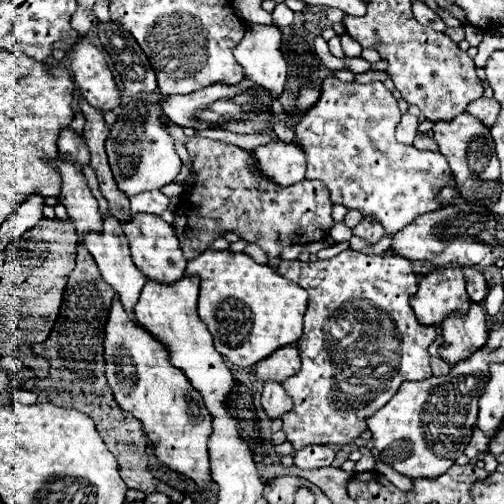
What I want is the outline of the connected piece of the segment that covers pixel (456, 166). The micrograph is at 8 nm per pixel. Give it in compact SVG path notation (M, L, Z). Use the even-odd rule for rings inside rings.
M462 113L460 117L454 117L452 121L438 121L434 125L434 141L440 147L440 153L448 159L450 169L456 179L456 189L460 197L468 201L476 199L488 199L496 201L500 197L500 167L498 167L498 157L494 151L494 141L490 135L490 129L476 121L476 117ZM486 183L494 183L496 187L484 187Z

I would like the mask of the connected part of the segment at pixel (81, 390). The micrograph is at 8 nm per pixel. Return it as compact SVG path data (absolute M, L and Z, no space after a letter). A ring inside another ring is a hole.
M78 245L76 269L68 275L60 315L52 327L52 333L48 335L46 341L32 345L34 353L50 361L50 375L44 381L28 379L24 381L22 389L32 391L54 405L74 407L92 417L108 451L112 451L114 457L118 459L120 477L130 489L144 491L146 495L160 491L170 497L170 503L182 503L184 493L152 477L148 469L146 437L142 433L142 425L132 413L120 409L104 375L104 325L108 321L108 309L114 297L116 297L114 289L110 289L110 285L102 281L92 255L84 249L84 245Z

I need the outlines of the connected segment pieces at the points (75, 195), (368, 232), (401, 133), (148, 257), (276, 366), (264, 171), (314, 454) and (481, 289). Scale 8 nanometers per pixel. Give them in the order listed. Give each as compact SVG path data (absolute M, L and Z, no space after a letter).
M64 157L56 161L62 175L60 203L68 211L68 219L74 223L78 235L102 233L102 217L98 213L98 203L92 197L82 171L78 171Z
M364 217L364 219L354 227L354 235L356 235L356 237L362 237L362 239L368 241L368 243L378 243L378 241L384 237L384 229L382 229L380 223Z
M404 113L398 127L396 127L396 139L404 145L412 145L416 133L418 133L418 119L410 113Z
M132 215L130 223L122 225L124 235L128 237L128 245L132 251L132 259L136 263L136 267L150 279L150 281L158 281L158 283L176 283L178 279L184 277L184 269L186 269L186 259L180 251L178 239L174 235L172 225L168 225L166 221L162 221L156 215Z
M286 345L282 349L278 349L276 353L262 359L254 367L254 371L262 383L266 383L266 381L284 383L288 377L296 375L298 369L300 369L300 357L298 357L296 345Z
M272 141L264 147L258 147L254 151L254 159L260 175L268 177L268 181L280 187L290 187L298 181L304 181L306 155L294 143Z
M306 445L294 453L294 465L300 469L320 469L334 461L334 449L328 445Z
M464 267L462 273L464 273L464 279L466 279L466 291L468 291L470 299L474 303L484 301L484 297L488 295L488 285L486 285L482 273L476 267Z

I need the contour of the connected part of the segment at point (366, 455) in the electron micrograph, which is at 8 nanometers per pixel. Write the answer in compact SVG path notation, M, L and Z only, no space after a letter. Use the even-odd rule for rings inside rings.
M366 447L360 449L360 453L362 453L362 459L356 463L356 471L370 471L370 469L374 469L374 457L372 457L372 453Z

